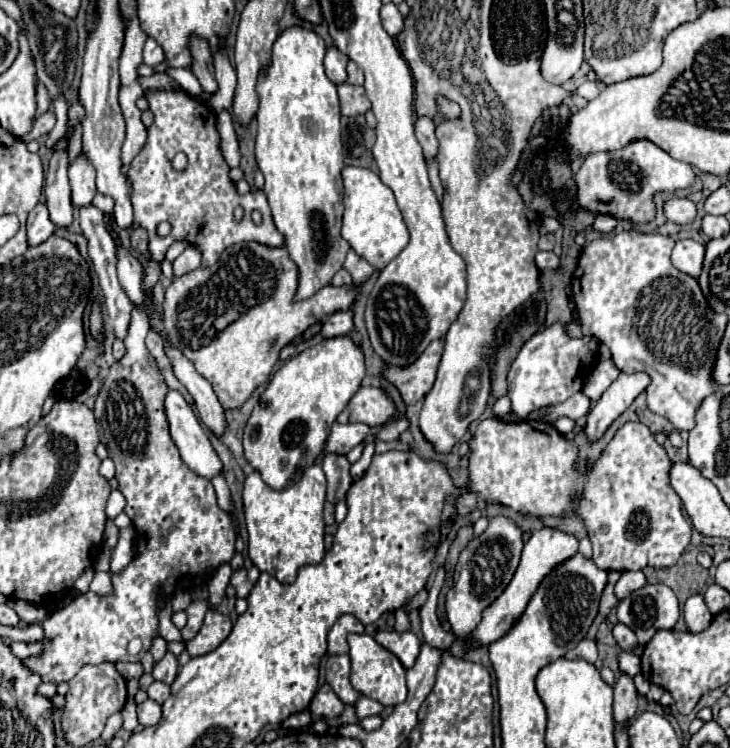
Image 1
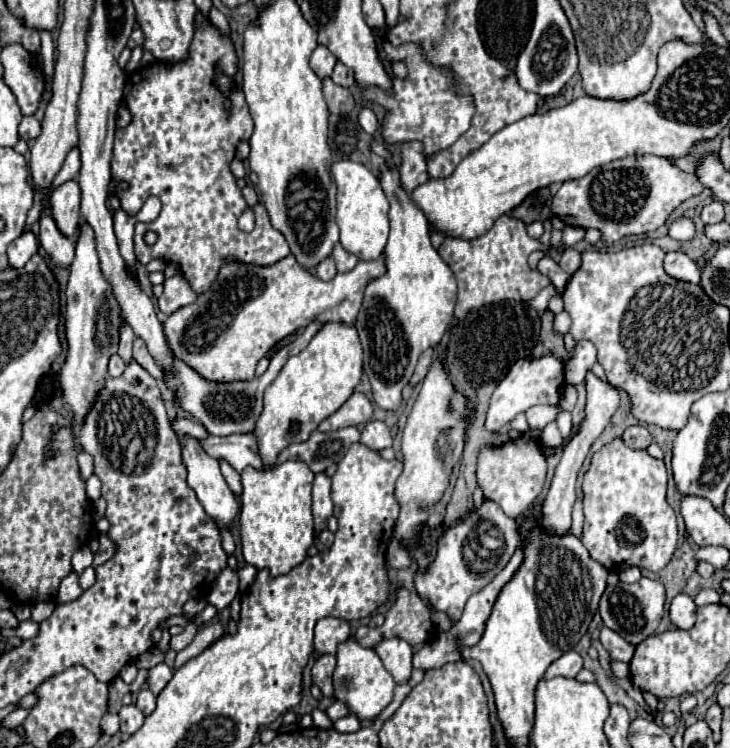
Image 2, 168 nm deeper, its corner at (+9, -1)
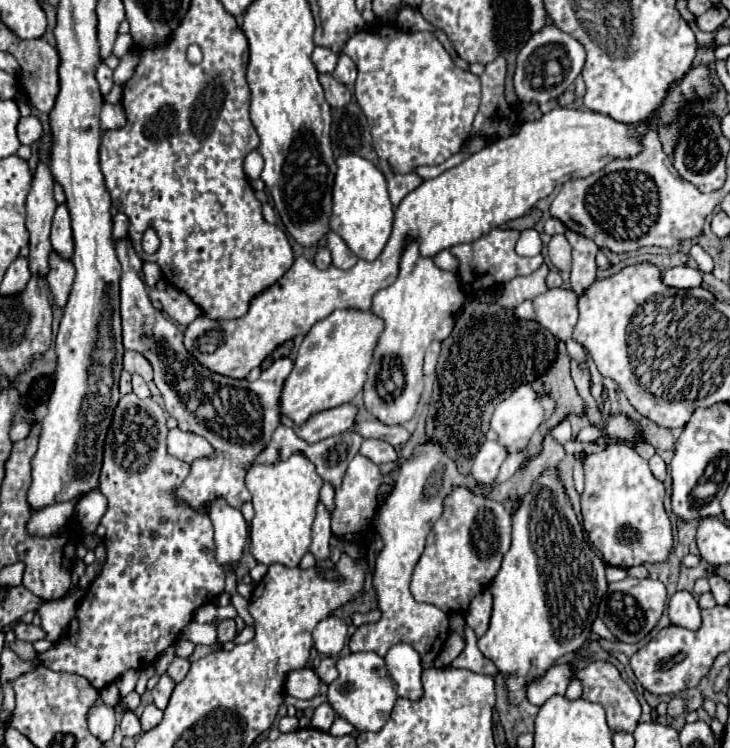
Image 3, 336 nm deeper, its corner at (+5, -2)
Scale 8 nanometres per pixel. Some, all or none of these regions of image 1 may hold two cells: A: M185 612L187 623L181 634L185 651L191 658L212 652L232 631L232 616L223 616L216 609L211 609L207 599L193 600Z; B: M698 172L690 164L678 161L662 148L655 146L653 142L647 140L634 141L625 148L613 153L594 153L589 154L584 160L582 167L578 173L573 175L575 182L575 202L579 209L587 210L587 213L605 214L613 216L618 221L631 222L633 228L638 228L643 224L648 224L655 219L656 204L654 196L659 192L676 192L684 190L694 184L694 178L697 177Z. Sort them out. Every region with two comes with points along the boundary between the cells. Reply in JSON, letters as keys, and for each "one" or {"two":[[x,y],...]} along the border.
{"A":{"two":[[210,608],[204,614],[201,626],[197,632],[185,642]]},"B":"one"}

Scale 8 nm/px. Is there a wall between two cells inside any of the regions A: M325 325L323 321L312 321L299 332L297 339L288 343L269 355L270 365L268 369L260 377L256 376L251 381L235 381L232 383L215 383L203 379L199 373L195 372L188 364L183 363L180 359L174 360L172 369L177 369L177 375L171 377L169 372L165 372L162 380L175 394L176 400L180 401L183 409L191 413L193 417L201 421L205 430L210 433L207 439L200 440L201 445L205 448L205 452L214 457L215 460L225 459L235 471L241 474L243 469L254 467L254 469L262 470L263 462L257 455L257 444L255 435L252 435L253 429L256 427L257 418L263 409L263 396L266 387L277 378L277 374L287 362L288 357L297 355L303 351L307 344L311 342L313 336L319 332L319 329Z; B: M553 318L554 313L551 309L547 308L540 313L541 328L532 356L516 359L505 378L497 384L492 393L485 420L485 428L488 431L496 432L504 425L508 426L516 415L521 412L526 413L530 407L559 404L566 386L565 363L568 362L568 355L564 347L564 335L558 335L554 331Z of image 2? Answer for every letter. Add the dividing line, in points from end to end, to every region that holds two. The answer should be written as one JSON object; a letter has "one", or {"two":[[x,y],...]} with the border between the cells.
{"A":{"two":[[251,432],[230,434],[210,435]]},"B":{"two":[[531,356],[552,353],[564,363]]}}

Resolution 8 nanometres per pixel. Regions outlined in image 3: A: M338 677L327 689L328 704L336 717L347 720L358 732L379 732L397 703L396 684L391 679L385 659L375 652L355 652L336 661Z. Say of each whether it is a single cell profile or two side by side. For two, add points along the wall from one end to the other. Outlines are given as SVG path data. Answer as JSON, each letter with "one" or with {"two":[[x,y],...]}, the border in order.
{"A":"one"}

